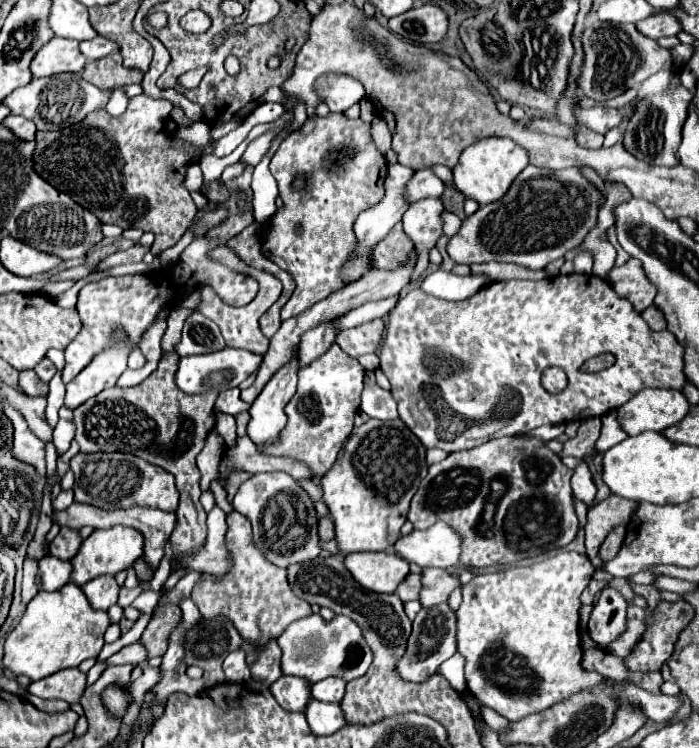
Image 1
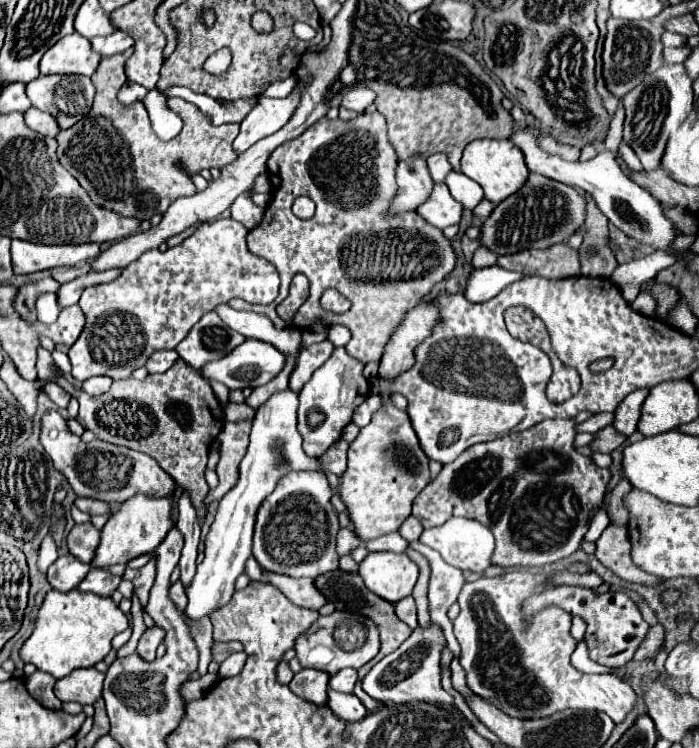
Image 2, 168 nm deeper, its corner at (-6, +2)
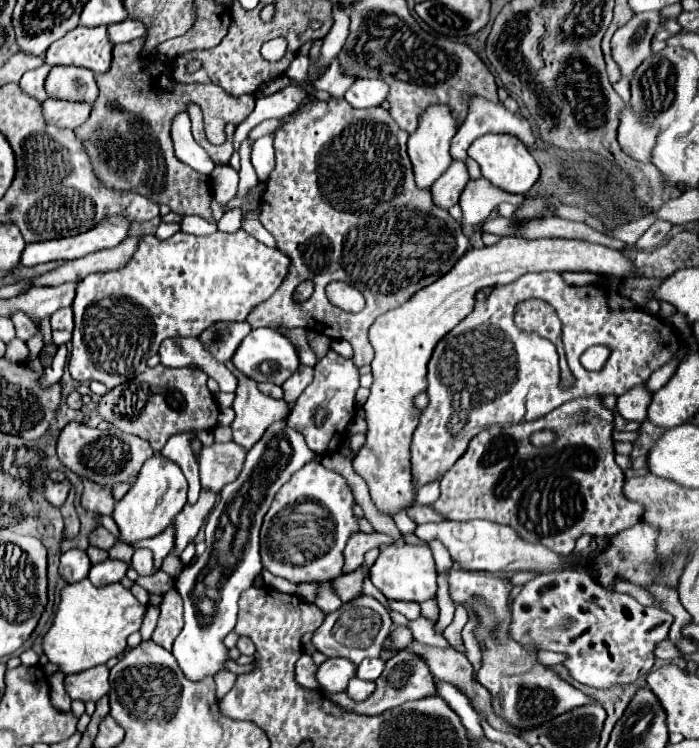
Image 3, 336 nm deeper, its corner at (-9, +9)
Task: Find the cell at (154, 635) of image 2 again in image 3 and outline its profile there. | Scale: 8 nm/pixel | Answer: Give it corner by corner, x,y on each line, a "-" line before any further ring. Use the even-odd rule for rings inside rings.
170,590
160,604
160,618
158,618
158,626
152,634
152,642
170,650
172,642
180,634
182,626
184,626
184,620
182,620
180,594
176,590

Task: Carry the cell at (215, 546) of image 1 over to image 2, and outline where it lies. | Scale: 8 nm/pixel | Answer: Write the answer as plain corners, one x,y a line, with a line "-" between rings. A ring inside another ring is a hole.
249,559
247,571
245,571
253,581
261,581
261,583
269,583
269,579
263,575
263,569
259,567
259,563
255,559

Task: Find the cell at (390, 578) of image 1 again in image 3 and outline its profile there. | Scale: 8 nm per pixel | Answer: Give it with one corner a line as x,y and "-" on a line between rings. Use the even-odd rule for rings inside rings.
390,544
386,546
374,566
370,568
372,584
388,598
388,600
412,600
424,602
434,598
436,594
436,566
428,546
410,546
410,544

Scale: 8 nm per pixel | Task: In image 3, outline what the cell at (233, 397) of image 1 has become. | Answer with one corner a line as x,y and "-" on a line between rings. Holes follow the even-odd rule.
216,322
208,326
208,330
204,330
204,334
200,334
198,338
200,342
204,342
204,346
208,346
208,350
212,350
212,356
220,364
224,364
228,358
232,358
250,330
252,328
248,322

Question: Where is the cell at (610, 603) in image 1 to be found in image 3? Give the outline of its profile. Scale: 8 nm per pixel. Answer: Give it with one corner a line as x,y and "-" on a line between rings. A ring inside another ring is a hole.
562,570
556,574
540,574
524,584
522,592
512,604
512,624
510,634
522,644
536,644
540,650
554,650
568,654
564,666
570,670
572,678
588,684
592,688
608,688
612,684
628,684
646,676
654,664
654,646
656,642
668,636
672,616
664,610
642,606
630,594
604,590
590,574
582,570

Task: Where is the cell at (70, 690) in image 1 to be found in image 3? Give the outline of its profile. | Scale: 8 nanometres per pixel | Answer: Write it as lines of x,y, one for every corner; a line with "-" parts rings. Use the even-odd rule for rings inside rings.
94,666
90,670
84,670
80,674
70,674
64,680
66,692
72,700
82,700
82,702
96,702
102,696
108,694
110,684
108,684
108,668
102,666

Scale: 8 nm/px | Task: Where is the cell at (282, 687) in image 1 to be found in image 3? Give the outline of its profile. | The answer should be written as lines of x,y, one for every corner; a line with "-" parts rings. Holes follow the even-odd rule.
328,658
316,670
316,682
328,694
344,692
348,680
354,676
356,666
346,658

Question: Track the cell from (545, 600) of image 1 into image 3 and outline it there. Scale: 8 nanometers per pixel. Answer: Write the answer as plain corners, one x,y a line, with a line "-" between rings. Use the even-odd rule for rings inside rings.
430,542
428,544
434,560
436,560
436,570
438,574
444,574
448,580
448,592
452,602
464,602
472,608
478,624
474,628
474,636
480,644
480,654
482,654
482,666
478,670
476,680
486,686
494,698
494,712
508,720
516,728
532,728
538,726
546,720
552,720
558,714
564,714
576,706
590,704
592,698
572,684
564,682
550,666
540,664
538,660
538,648
536,646
522,646
516,642
508,628
510,628
510,590
512,582
498,578
498,576
488,576
488,574
478,574
478,572
464,572
464,570
454,570
452,560
448,550
440,542

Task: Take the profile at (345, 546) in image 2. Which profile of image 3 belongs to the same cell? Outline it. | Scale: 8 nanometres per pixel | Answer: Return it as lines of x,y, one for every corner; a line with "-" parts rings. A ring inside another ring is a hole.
354,532
346,544
346,550
344,550
344,558
346,558
346,564
344,564
344,572
350,572
350,570
356,570
364,564
364,554
370,550
370,548
376,548
380,544
392,544
394,540
386,534
380,534
380,532

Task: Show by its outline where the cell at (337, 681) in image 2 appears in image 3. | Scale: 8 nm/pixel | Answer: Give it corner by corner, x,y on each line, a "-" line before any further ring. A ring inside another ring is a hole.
376,658
376,660
362,660
358,664
358,670
356,670
356,678
362,678
362,680
376,680
380,674
382,674
382,668
384,668
384,660

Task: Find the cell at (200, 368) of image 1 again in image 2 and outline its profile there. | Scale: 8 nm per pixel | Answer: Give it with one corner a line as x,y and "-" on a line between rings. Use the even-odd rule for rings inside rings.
247,339
221,361
211,361
209,365
205,365
203,375
209,379
215,379
215,381
221,381
229,389
245,389
245,387
255,389
255,387
269,383
273,377
277,377
277,373
281,373
283,367
285,367
285,355
279,349
275,349
271,343
259,341
259,339

